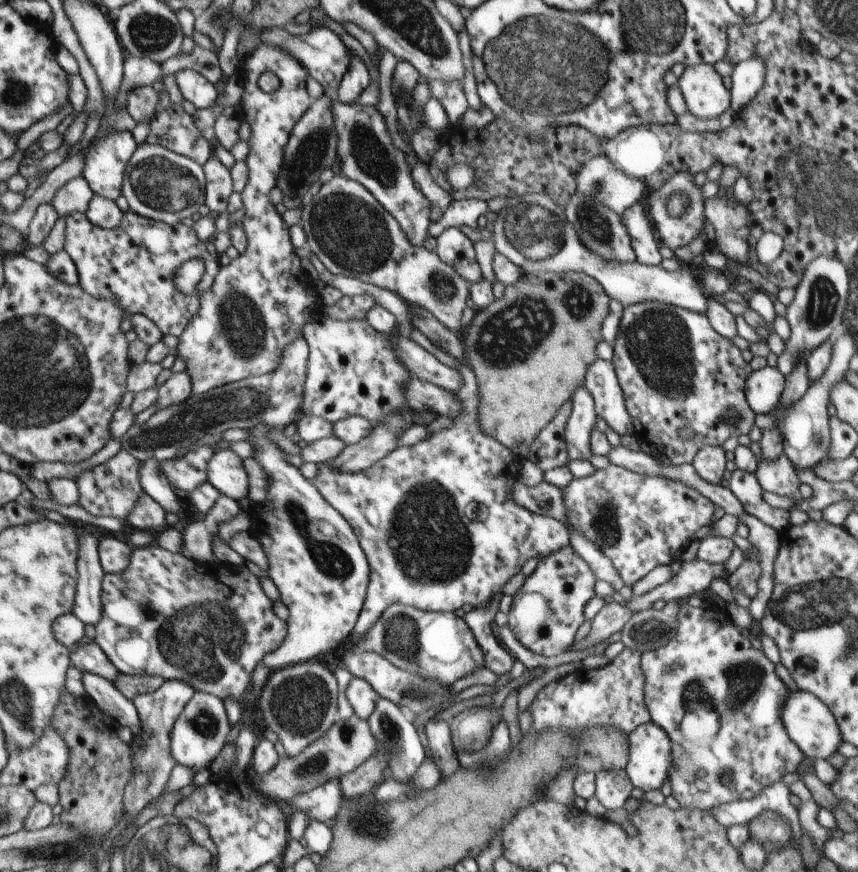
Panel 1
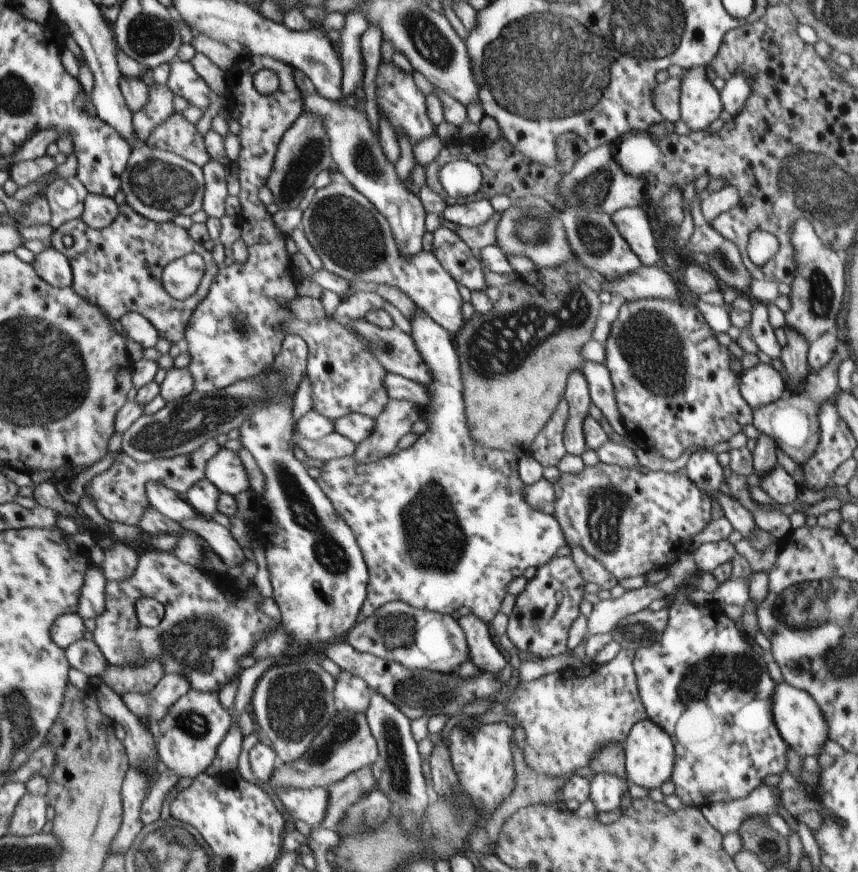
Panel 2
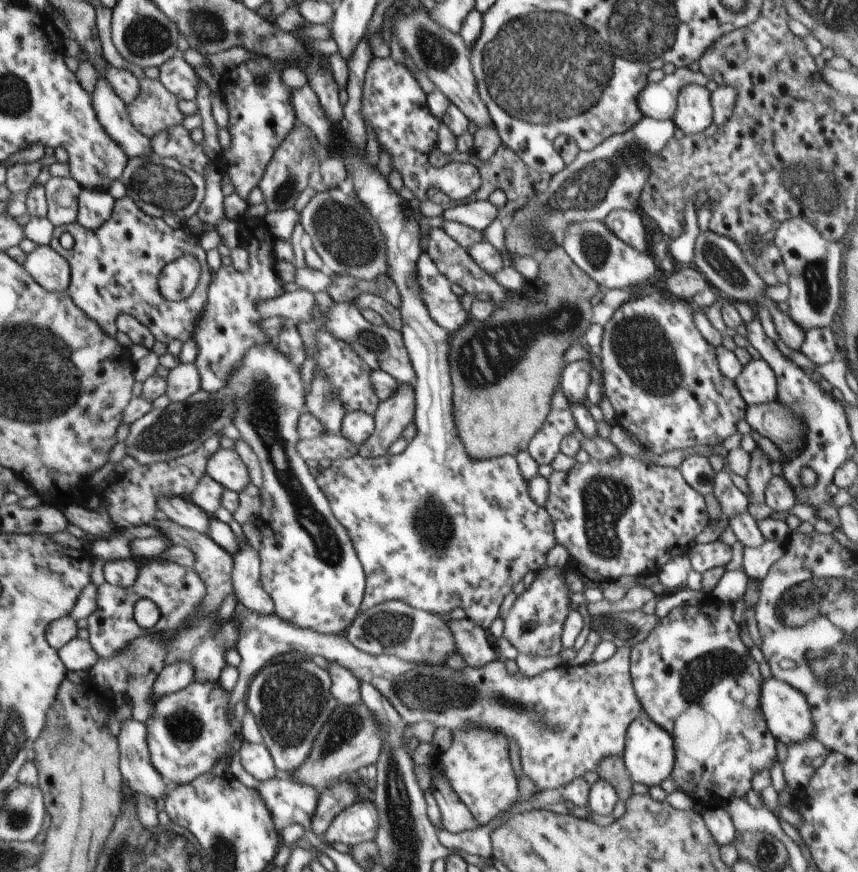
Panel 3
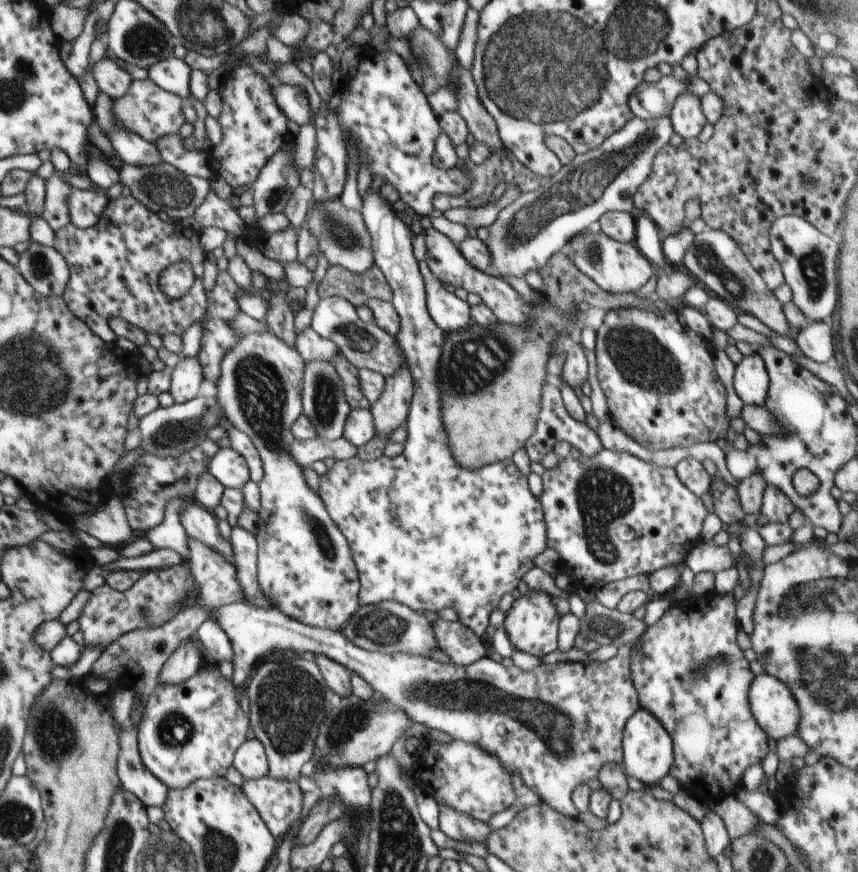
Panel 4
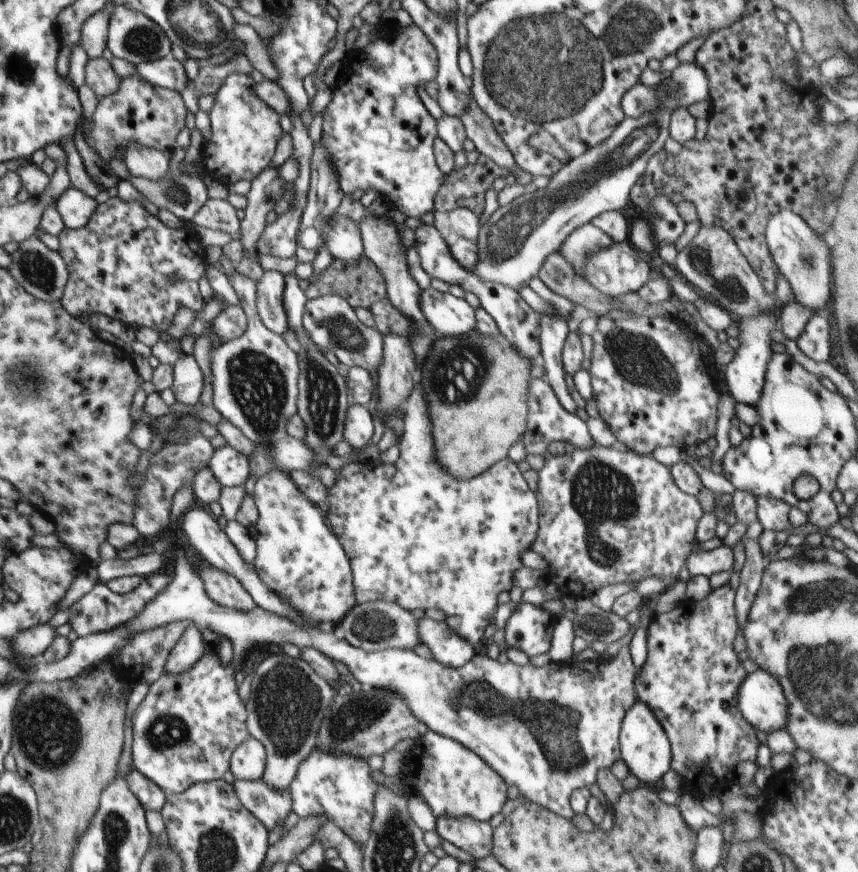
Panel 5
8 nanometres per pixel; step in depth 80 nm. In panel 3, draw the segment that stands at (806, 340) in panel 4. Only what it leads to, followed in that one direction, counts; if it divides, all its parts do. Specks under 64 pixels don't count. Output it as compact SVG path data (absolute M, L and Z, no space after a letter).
M831 327L812 328L806 331L800 352L819 366L835 360L839 353Z

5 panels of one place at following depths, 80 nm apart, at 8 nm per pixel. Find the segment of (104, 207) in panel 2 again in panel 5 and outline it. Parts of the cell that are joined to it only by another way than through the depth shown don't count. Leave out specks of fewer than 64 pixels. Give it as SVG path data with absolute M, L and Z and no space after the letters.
M75 187L66 189L56 202L56 210L62 216L65 228L70 229L86 226L94 214L96 206L99 205L94 198L86 196L84 192Z

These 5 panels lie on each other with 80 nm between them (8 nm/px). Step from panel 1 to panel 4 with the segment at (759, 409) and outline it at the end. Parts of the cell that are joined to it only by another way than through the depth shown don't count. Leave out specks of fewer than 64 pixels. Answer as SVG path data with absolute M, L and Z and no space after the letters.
M754 354L744 356L738 362L734 372L734 390L744 405L764 405L770 380L762 356Z

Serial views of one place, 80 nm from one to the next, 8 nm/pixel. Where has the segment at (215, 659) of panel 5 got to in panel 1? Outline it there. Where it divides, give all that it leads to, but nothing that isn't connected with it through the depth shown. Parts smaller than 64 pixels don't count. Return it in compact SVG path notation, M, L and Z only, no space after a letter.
M195 691L173 726L170 752L179 764L198 771L213 762L225 747L226 738L232 730L230 726L224 700L210 693Z

